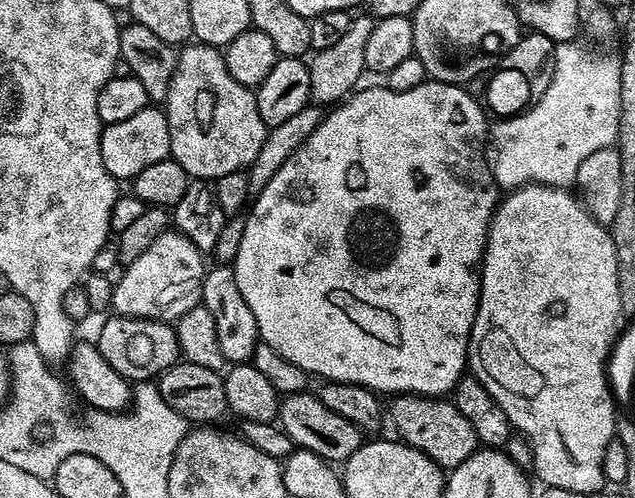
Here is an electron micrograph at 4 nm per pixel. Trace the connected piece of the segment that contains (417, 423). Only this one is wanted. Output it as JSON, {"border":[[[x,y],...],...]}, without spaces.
{"border":[[[402,392],[388,402],[387,417],[393,420],[397,428],[396,436],[400,440],[416,446],[428,453],[442,470],[452,471],[459,467],[459,463],[467,460],[479,448],[479,438],[475,427],[459,411],[459,407],[452,400],[441,395],[422,395],[420,392]]]}

